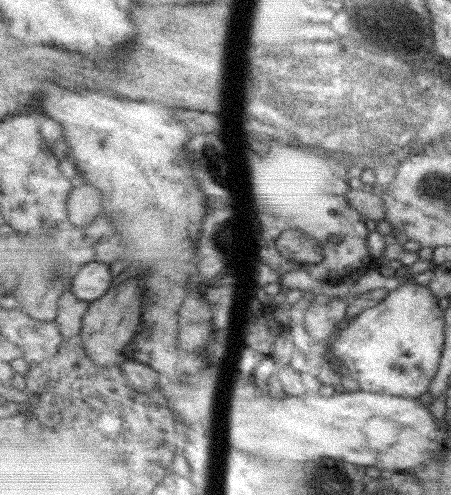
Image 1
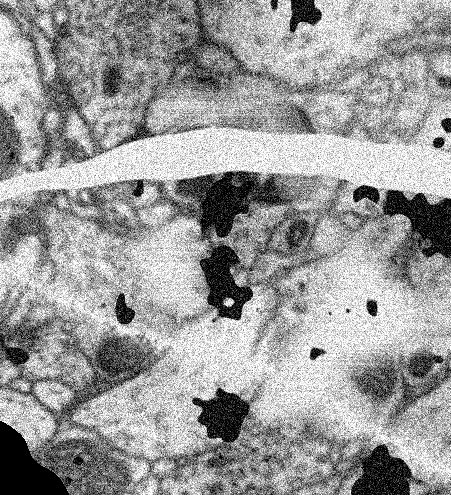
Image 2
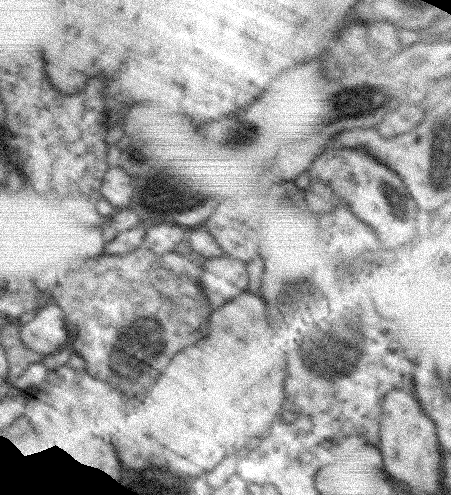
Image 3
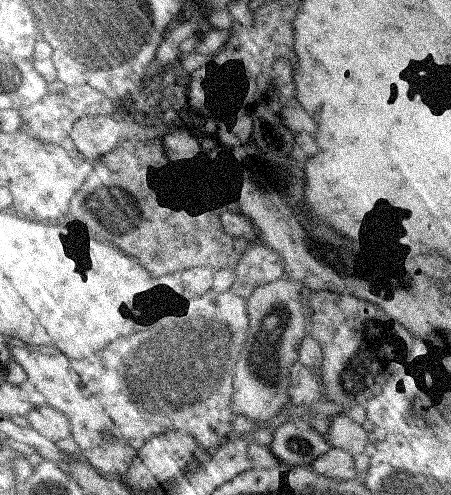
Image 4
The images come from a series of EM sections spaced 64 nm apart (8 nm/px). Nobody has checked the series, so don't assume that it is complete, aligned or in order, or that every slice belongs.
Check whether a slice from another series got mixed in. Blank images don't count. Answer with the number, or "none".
1

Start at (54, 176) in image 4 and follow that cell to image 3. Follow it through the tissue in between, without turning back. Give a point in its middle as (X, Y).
(67, 399)

